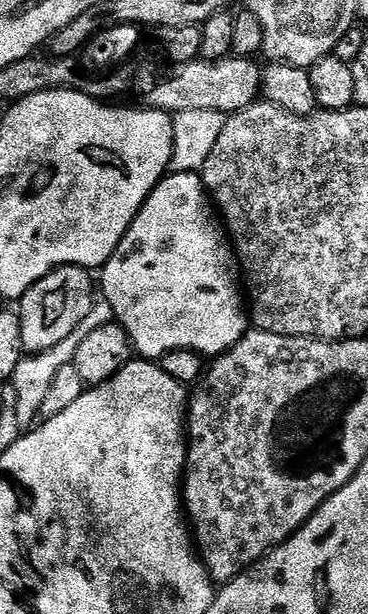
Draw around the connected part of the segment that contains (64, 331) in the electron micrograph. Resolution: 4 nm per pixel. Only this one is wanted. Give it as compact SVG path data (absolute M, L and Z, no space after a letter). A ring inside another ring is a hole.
M62 266L54 270L48 276L44 276L20 299L20 317L22 320L22 348L30 354L39 354L48 348L56 348L60 340L65 340L76 328L80 328L80 323L88 312L92 312L96 301L96 282L90 279L91 271L85 266Z

